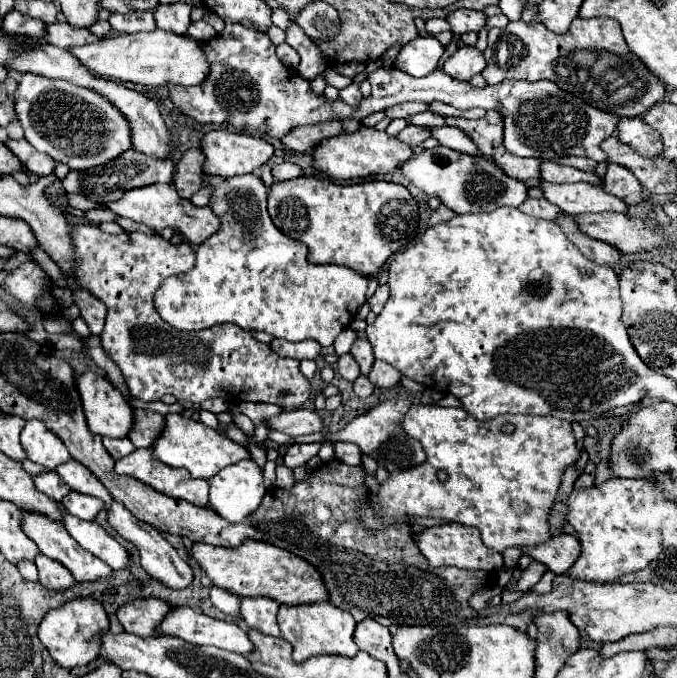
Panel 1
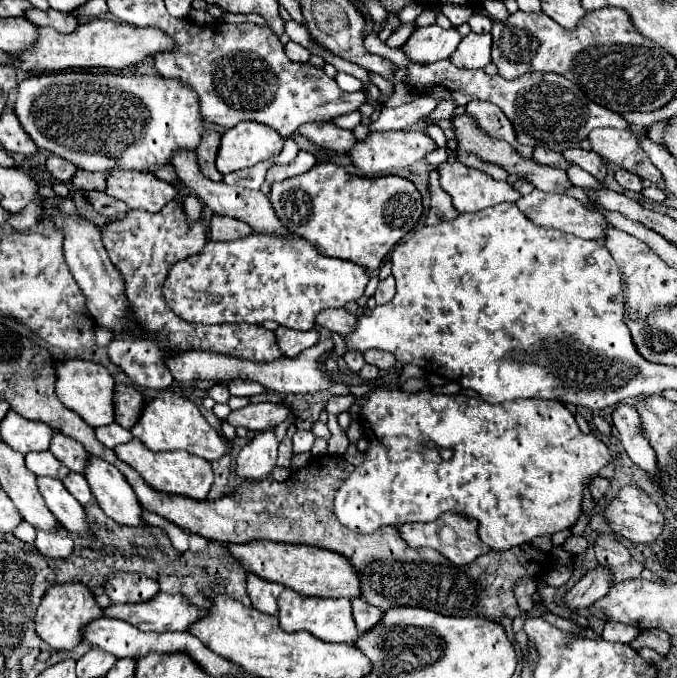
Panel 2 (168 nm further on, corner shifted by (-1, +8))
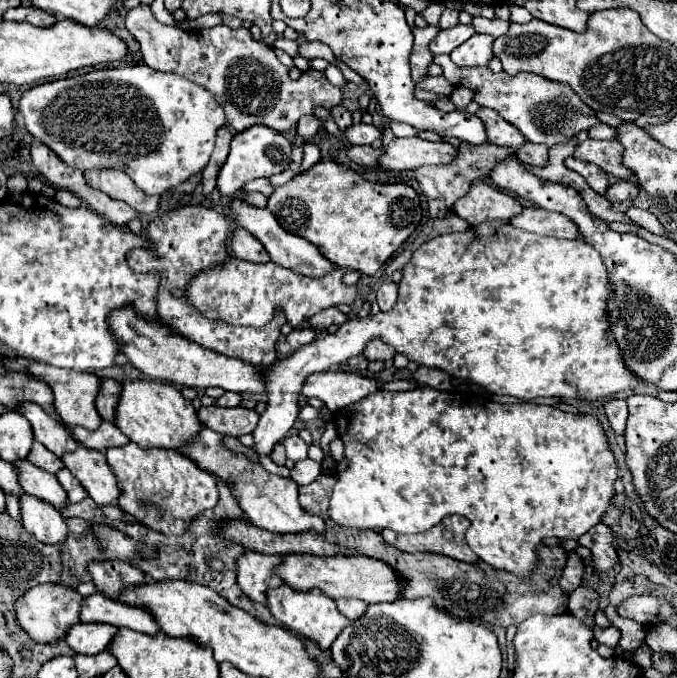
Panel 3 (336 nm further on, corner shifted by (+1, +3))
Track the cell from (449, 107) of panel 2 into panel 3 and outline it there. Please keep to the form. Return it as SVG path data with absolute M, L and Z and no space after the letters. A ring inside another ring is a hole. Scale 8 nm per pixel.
M456 87L454 93L452 93L452 103L458 109L466 109L466 105L472 103L472 99L474 99L474 91L468 89L468 87Z

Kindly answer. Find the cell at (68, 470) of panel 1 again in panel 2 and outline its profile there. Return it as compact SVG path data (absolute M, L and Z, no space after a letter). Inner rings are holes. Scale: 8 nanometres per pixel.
M60 432L54 434L52 444L50 444L50 452L70 470L70 472L84 472L84 466L88 464L90 454L84 450L84 446Z

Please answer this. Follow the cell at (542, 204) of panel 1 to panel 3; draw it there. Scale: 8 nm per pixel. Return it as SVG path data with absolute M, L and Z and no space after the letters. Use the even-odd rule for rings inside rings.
M526 207L510 223L522 231L536 233L536 235L550 235L558 239L578 239L578 229L568 217L540 207Z

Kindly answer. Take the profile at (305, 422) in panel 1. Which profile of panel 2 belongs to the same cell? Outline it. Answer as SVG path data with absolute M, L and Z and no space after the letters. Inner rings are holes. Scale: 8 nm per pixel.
M248 404L246 408L232 410L226 418L232 426L246 426L248 430L262 432L266 428L276 428L292 416L292 410L284 404Z

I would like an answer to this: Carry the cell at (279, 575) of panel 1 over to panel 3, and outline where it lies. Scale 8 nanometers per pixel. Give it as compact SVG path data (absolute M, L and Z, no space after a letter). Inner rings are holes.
M284 555L284 563L276 569L276 573L290 583L298 591L320 589L324 595L338 599L338 597L356 597L366 603L382 603L382 601L396 601L400 599L402 579L388 567L386 563L356 555L356 557L314 557L314 555Z

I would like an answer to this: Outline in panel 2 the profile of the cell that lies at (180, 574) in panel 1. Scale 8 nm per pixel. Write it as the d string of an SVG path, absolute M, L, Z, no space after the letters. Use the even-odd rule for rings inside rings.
M90 456L84 476L92 488L94 498L108 518L124 526L146 526L142 520L142 506L118 468Z

